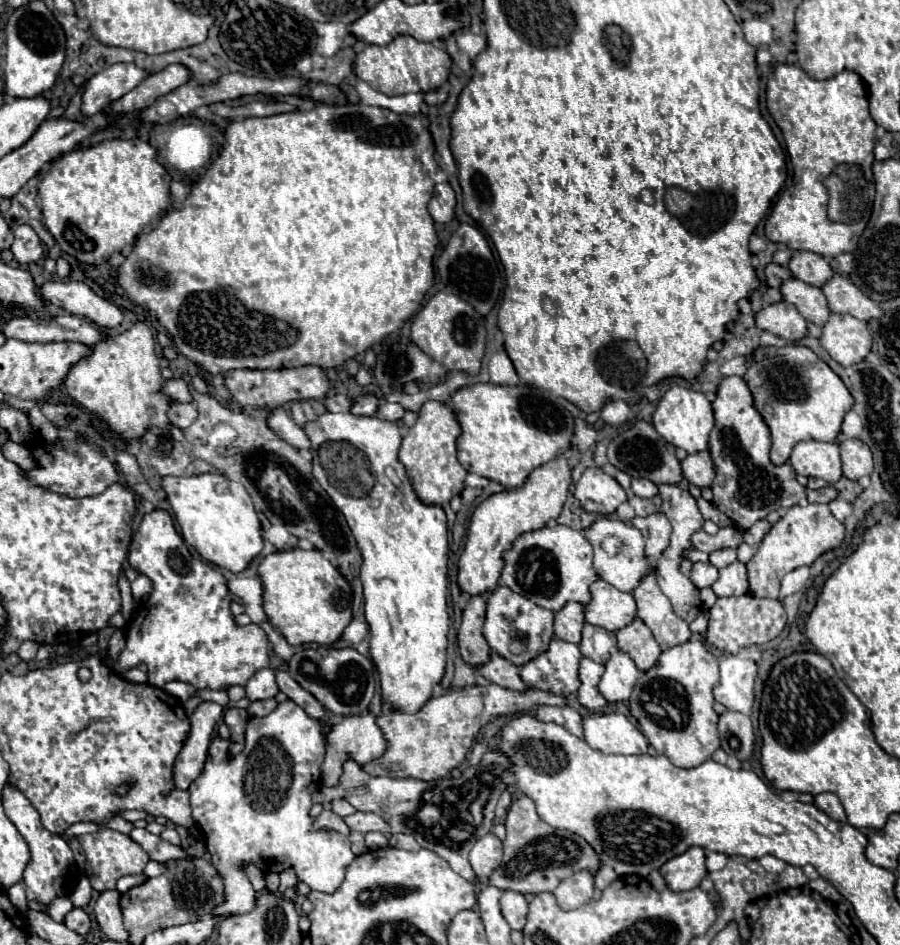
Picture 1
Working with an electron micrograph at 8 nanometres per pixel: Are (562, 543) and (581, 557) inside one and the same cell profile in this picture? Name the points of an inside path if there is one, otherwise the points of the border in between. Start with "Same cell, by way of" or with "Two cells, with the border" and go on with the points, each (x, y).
Same cell, by way of (573, 549)

